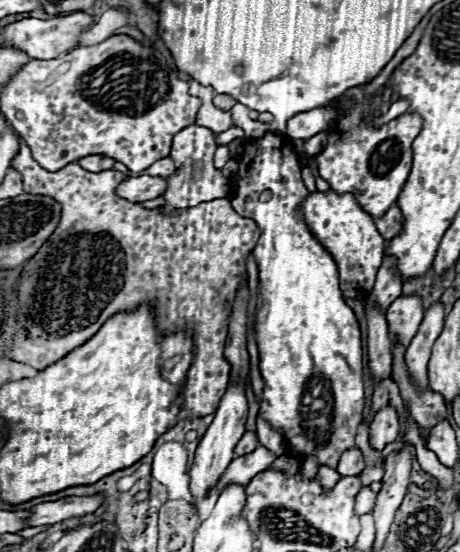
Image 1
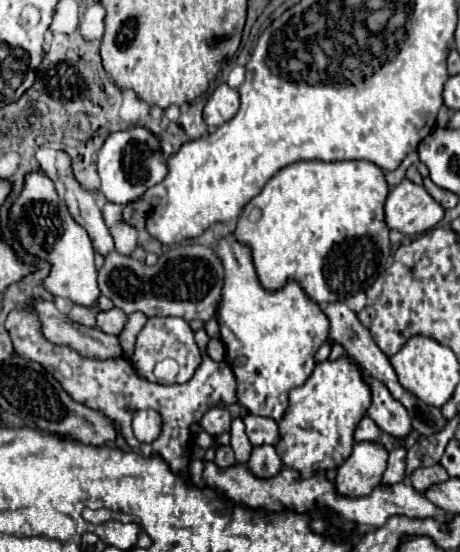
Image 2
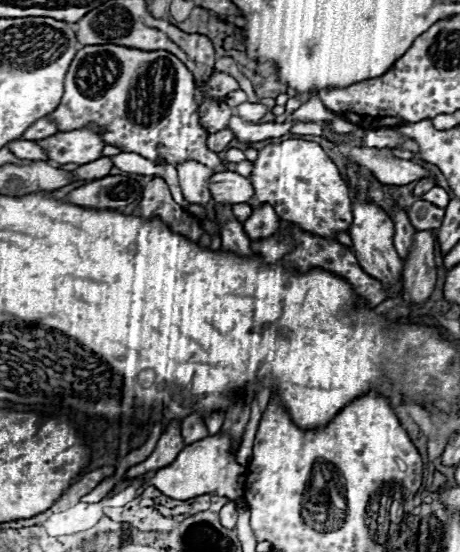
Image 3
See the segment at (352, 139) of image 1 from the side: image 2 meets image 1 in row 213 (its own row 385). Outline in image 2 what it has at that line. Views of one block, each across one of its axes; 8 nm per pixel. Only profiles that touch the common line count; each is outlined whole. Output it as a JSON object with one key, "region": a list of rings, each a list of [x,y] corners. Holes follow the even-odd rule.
{"region":[[[364,374],[366,384],[372,390],[372,404],[366,410],[366,416],[370,416],[378,428],[394,438],[406,438],[412,432],[412,420],[408,416],[408,410],[402,406],[400,400],[396,400],[390,390],[376,378]]]}

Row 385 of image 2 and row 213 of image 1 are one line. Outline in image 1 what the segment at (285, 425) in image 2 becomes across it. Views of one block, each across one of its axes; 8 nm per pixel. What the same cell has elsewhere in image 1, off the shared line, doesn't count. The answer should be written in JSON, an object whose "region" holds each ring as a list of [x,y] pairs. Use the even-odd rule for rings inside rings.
{"region":[[[312,192],[302,204],[304,220],[310,232],[322,242],[322,246],[334,256],[338,270],[340,270],[340,290],[344,298],[362,298],[366,294],[366,280],[368,280],[368,294],[374,288],[376,270],[384,258],[384,244],[386,240],[378,234],[374,220],[368,212],[364,212],[352,194],[336,194],[328,192]]]}

